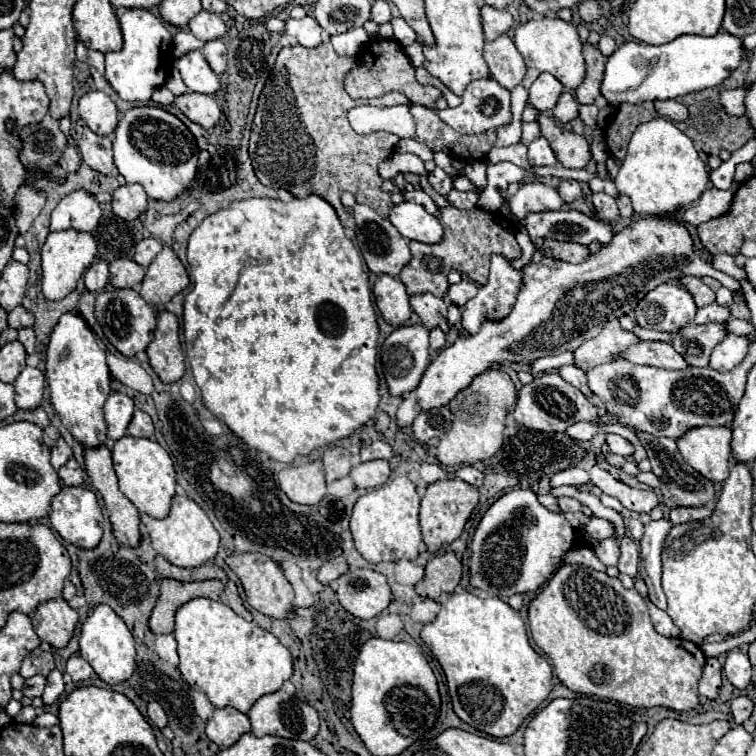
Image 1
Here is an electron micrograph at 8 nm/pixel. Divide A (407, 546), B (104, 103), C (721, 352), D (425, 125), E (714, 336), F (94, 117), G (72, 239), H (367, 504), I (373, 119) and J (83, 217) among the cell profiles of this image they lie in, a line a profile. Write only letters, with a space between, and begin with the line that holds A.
A H
B F
C
D
E
G
I
J

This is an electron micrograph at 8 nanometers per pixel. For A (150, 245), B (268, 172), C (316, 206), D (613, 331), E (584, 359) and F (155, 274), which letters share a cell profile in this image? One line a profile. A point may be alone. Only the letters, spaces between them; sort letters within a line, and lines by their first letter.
A
B
C
D E
F

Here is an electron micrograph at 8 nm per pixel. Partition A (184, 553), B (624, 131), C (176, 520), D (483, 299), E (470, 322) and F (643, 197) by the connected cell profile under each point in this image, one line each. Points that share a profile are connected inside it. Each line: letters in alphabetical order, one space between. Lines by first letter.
A C
B
D E
F

